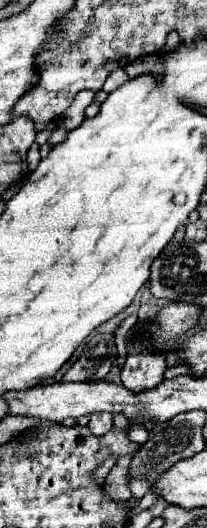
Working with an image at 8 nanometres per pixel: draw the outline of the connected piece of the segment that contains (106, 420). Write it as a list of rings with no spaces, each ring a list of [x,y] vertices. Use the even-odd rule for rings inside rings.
[[[100,412],[100,414],[90,416],[88,428],[90,428],[90,432],[94,432],[94,434],[104,434],[104,432],[112,430],[112,422],[114,422],[114,416],[112,416],[112,414]]]

